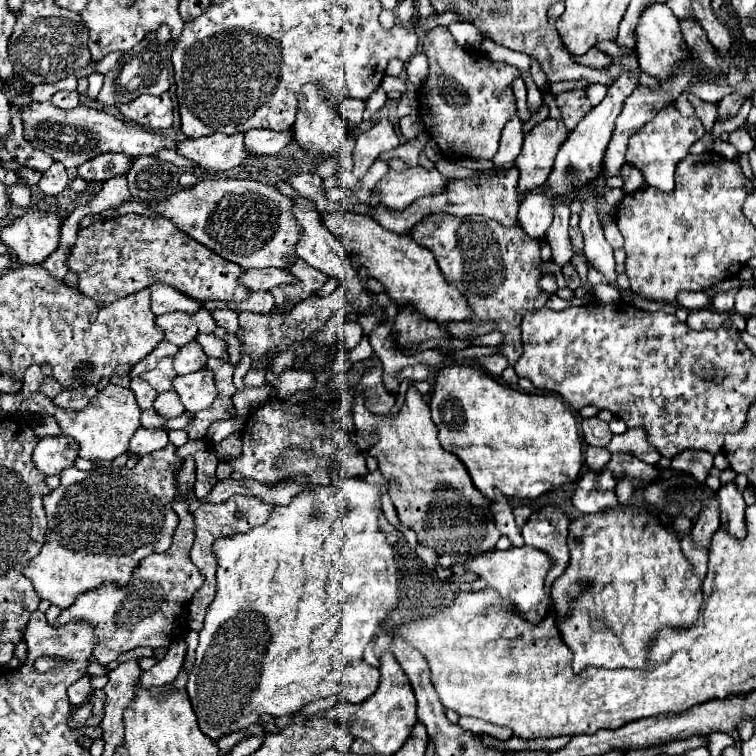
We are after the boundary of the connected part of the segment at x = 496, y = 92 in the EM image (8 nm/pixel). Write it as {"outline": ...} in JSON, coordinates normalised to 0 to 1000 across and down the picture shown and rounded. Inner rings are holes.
{"outline":[[[589,34],[567,40],[560,50],[560,71],[567,79],[567,103],[554,116],[554,151],[565,177],[597,212],[642,209],[657,204],[668,164],[684,151],[679,106],[689,98],[681,87],[652,82],[642,71],[610,63]]]}

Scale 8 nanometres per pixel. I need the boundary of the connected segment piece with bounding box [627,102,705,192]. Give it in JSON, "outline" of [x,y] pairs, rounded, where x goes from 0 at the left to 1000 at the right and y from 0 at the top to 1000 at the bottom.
{"outline":[[[890,135],[882,138],[882,143],[874,143],[874,148],[869,148],[869,153],[864,159],[858,159],[856,164],[851,164],[835,183],[832,183],[832,196],[829,196],[829,214],[840,217],[851,233],[853,241],[858,246],[866,246],[877,254],[888,254],[890,251],[890,230],[893,222],[898,217],[901,209],[909,206],[911,196],[927,185],[933,177],[930,164],[925,161],[922,153],[901,153],[898,146],[893,143]]]}

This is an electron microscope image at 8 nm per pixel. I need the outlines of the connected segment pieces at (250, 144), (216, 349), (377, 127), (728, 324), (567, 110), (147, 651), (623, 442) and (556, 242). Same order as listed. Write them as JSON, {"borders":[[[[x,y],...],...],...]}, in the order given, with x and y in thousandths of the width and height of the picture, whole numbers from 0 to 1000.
{"borders":[[[[329,172],[324,175],[324,193],[335,206],[366,206],[382,188],[388,185],[388,175],[361,175],[361,172]]],[[[266,442],[266,444],[261,444],[261,452],[269,458],[274,471],[300,474],[300,463],[298,463],[300,458],[298,458],[298,452],[290,444],[284,444],[284,442]]],[[[512,156],[499,159],[485,175],[475,177],[472,193],[467,198],[467,225],[475,233],[483,233],[483,228],[491,222],[491,217],[499,212],[504,201],[515,201],[528,193],[525,175],[520,169],[520,161]]],[[[938,407],[917,410],[909,421],[909,429],[917,437],[948,437],[948,434],[970,434],[985,437],[985,418],[975,418],[975,413],[940,413]]],[[[755,119],[755,122],[745,122],[739,124],[737,130],[737,138],[739,138],[739,146],[745,151],[745,159],[747,164],[753,164],[753,172],[758,172],[766,159],[782,148],[784,138],[779,135],[776,124],[771,119]]],[[[184,856],[180,858],[176,858],[171,862],[167,862],[165,865],[161,865],[155,874],[157,877],[161,877],[168,873],[173,873],[177,870],[187,870],[187,869],[201,869],[202,868],[202,857],[197,856]]],[[[835,566],[829,569],[824,577],[811,577],[808,585],[803,587],[803,595],[808,601],[827,601],[832,598],[832,603],[843,603],[845,608],[856,611],[856,614],[869,614],[872,611],[872,601],[869,595],[856,585],[856,571],[851,566]]],[[[734,270],[734,288],[731,288],[731,296],[726,299],[726,307],[724,307],[724,320],[731,331],[731,344],[745,352],[755,344],[758,339],[758,323],[753,317],[753,275],[747,270]]]]}

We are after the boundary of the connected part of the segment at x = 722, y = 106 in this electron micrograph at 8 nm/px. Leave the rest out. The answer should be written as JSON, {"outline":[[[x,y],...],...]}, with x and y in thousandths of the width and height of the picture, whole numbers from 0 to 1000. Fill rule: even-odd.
{"outline":[[[964,124],[964,127],[959,127],[956,132],[948,135],[948,159],[975,153],[980,138],[983,138],[983,130],[980,130],[978,124]]]}

